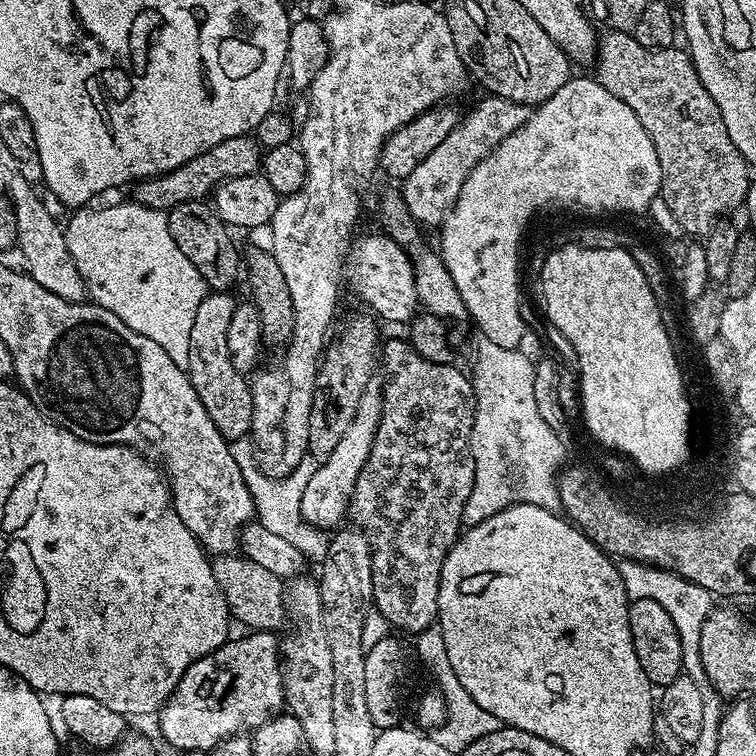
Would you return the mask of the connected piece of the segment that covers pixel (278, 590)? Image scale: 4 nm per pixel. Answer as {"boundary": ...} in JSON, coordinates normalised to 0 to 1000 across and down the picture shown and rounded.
{"boundary":[[[286,733],[279,737],[283,770],[288,770],[288,780],[294,780],[296,795],[306,819],[324,825],[324,832],[358,836],[370,833],[378,825],[376,802],[377,769],[369,762],[357,759],[352,749],[341,749],[341,743],[329,741],[317,733]]]}

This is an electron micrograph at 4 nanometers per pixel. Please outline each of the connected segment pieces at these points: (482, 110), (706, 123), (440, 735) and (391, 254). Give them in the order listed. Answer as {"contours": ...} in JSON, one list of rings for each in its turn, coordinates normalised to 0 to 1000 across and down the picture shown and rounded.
{"contours":[[[[649,124],[620,151],[610,157],[595,177],[532,241],[532,258],[542,283],[553,298],[567,296],[573,304],[586,298],[587,287],[598,279],[601,267],[627,220],[638,214],[676,175],[684,175],[701,152],[700,139],[681,138],[663,127]]],[[[804,40],[792,49],[786,94],[790,108],[803,122],[812,124],[812,130],[828,135],[828,140],[839,146],[844,161],[849,161],[854,177],[860,177],[870,204],[870,220],[876,220],[872,261],[886,272],[888,282],[899,295],[901,308],[911,307],[915,315],[935,313],[956,292],[952,290],[962,280],[983,271],[992,242],[992,218],[976,193],[966,188],[966,177],[960,177],[960,161],[955,161],[955,151],[944,130],[939,130],[934,114],[929,114],[929,103],[923,103],[915,75],[899,61],[851,63],[836,42]]],[[[573,828],[549,837],[550,868],[571,888],[571,894],[577,898],[575,909],[585,918],[590,929],[590,944],[593,951],[575,964],[574,978],[579,987],[590,987],[599,997],[612,996],[622,981],[632,981],[632,976],[643,976],[643,971],[653,971],[664,959],[648,939],[638,939],[627,923],[622,923],[622,917],[616,914],[616,907],[606,902],[606,892],[601,892],[601,881],[595,881],[595,865],[590,865],[590,844],[585,844],[585,833],[581,828]]],[[[509,310],[487,312],[471,328],[466,339],[466,356],[458,365],[466,369],[466,381],[493,407],[504,425],[538,430],[552,417],[553,398],[549,389],[549,357],[536,324],[524,323]]]]}

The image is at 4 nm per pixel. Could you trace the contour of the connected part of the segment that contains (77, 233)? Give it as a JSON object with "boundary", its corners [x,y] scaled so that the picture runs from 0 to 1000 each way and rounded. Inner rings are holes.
{"boundary":[[[179,267],[171,270],[148,270],[144,275],[107,272],[94,282],[85,302],[87,325],[108,362],[111,380],[120,401],[146,410],[183,442],[204,447],[235,485],[247,488],[251,474],[251,431],[262,405],[272,390],[272,377],[246,337],[241,336],[222,303],[222,280],[210,275],[194,275]]]}

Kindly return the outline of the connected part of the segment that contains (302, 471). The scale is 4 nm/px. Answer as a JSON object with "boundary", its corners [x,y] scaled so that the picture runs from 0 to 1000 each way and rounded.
{"boundary":[[[332,581],[308,582],[304,591],[310,601],[310,611],[315,611],[315,623],[320,627],[320,638],[325,638],[325,648],[331,648],[337,687],[361,706],[390,716],[397,698],[399,700],[397,685],[399,648],[405,648],[405,638],[410,638],[410,627],[415,627],[415,622],[421,618],[421,610],[414,603],[405,602],[399,606],[399,611],[394,611],[394,616],[386,626],[376,630],[372,635],[364,635],[341,616],[339,594],[335,593]]]}

